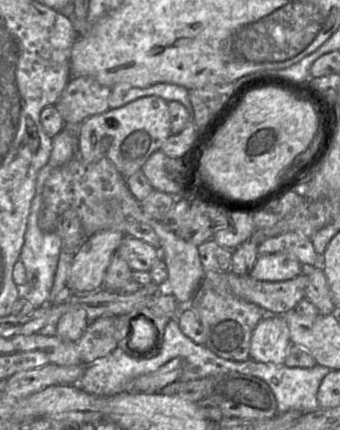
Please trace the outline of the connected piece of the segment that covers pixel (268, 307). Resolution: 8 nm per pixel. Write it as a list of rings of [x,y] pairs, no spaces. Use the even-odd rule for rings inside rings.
[[[230,270],[227,282],[231,292],[244,301],[261,307],[266,315],[285,315],[305,298],[308,275],[281,282],[258,281],[251,276],[238,276]]]

